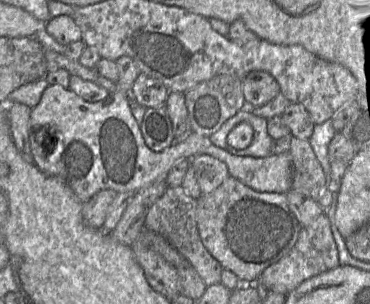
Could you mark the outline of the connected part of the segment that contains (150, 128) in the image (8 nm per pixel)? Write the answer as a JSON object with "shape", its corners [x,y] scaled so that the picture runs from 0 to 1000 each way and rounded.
{"shape":[[[446,342],[397,355],[378,424],[395,477],[416,500],[435,500],[473,467],[468,414]]]}

